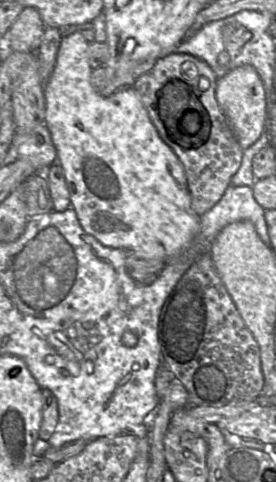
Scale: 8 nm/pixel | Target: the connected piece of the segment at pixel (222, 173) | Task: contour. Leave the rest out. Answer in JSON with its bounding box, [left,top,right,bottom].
[131,52,244,216]

